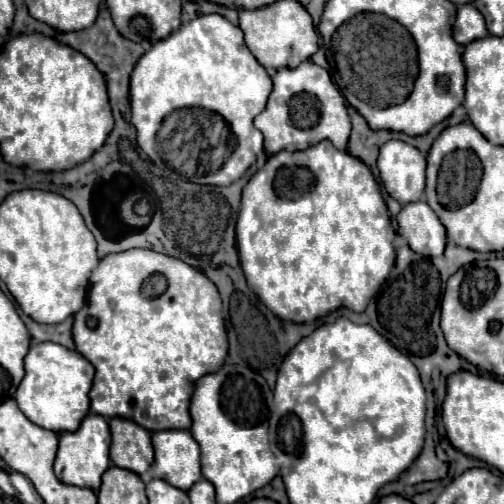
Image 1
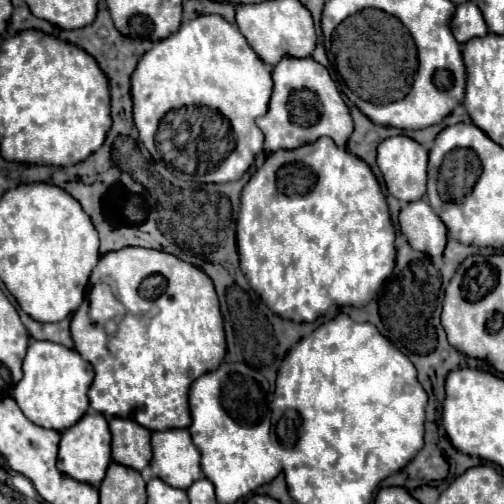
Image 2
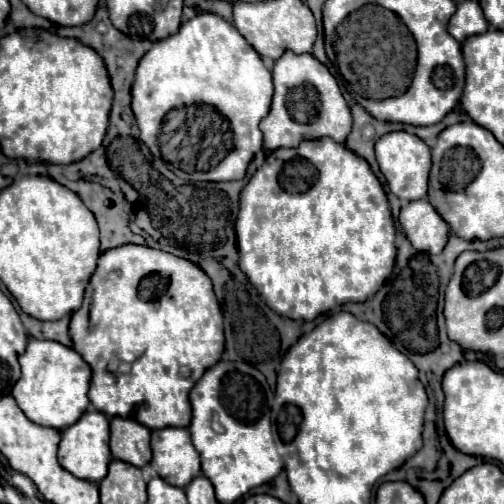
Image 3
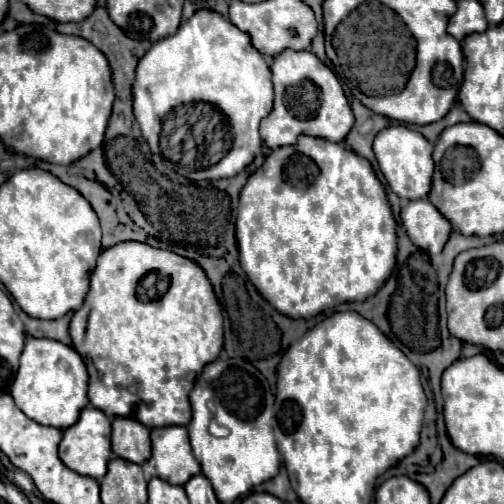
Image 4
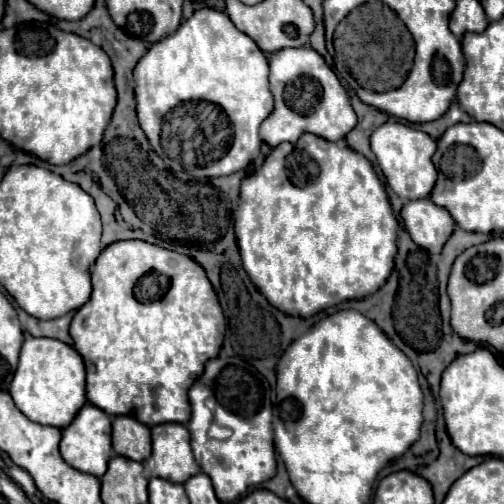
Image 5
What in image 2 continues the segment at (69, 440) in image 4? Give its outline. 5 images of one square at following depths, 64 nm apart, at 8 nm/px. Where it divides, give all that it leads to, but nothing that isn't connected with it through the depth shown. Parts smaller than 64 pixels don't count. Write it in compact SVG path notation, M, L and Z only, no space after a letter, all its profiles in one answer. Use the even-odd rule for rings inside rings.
M88 412L80 418L78 424L74 424L72 428L62 432L62 440L60 440L60 450L58 450L58 464L56 468L76 480L76 482L84 482L90 484L94 488L100 486L106 468L110 466L110 430L108 430L108 420L100 414L100 412Z

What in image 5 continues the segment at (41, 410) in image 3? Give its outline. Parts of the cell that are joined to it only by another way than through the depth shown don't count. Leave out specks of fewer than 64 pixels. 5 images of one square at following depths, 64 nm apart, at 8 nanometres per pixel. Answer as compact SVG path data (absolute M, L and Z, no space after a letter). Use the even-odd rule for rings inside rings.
M26 336L20 364L10 384L10 396L18 410L32 422L66 428L74 420L76 412L86 404L86 370L82 356L60 340Z

